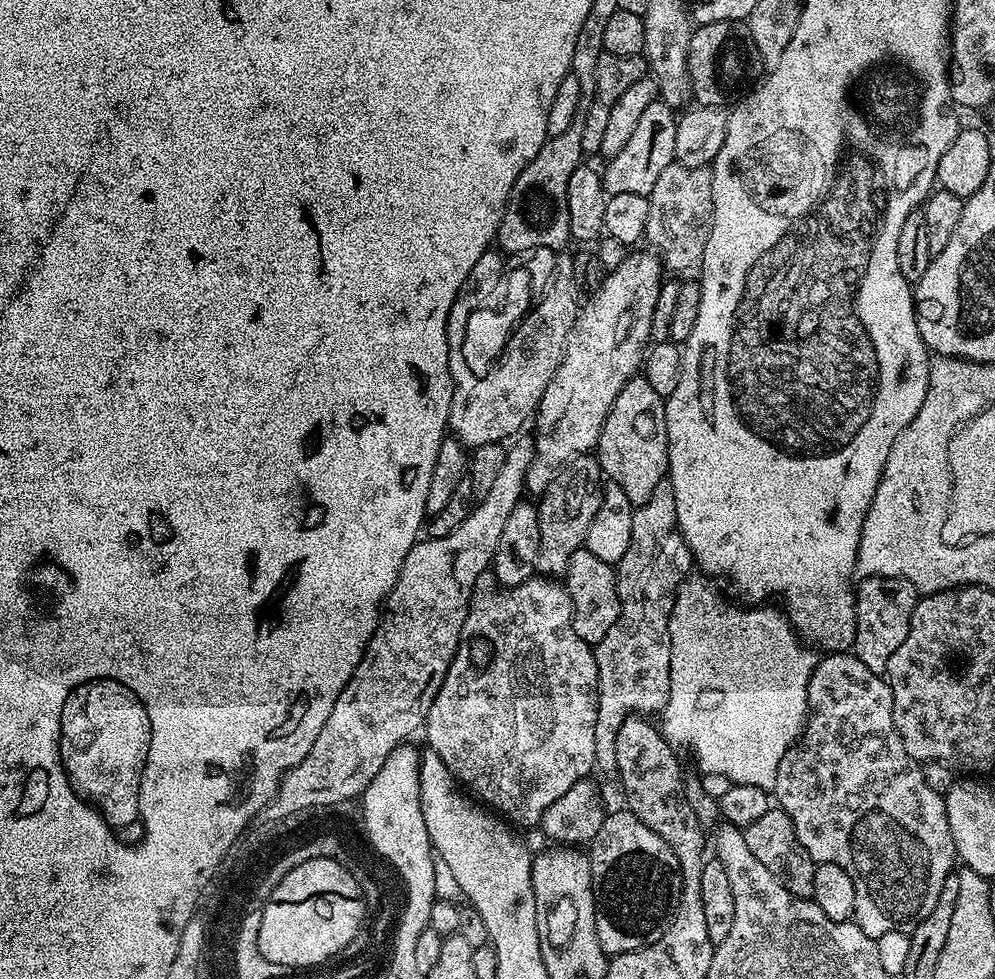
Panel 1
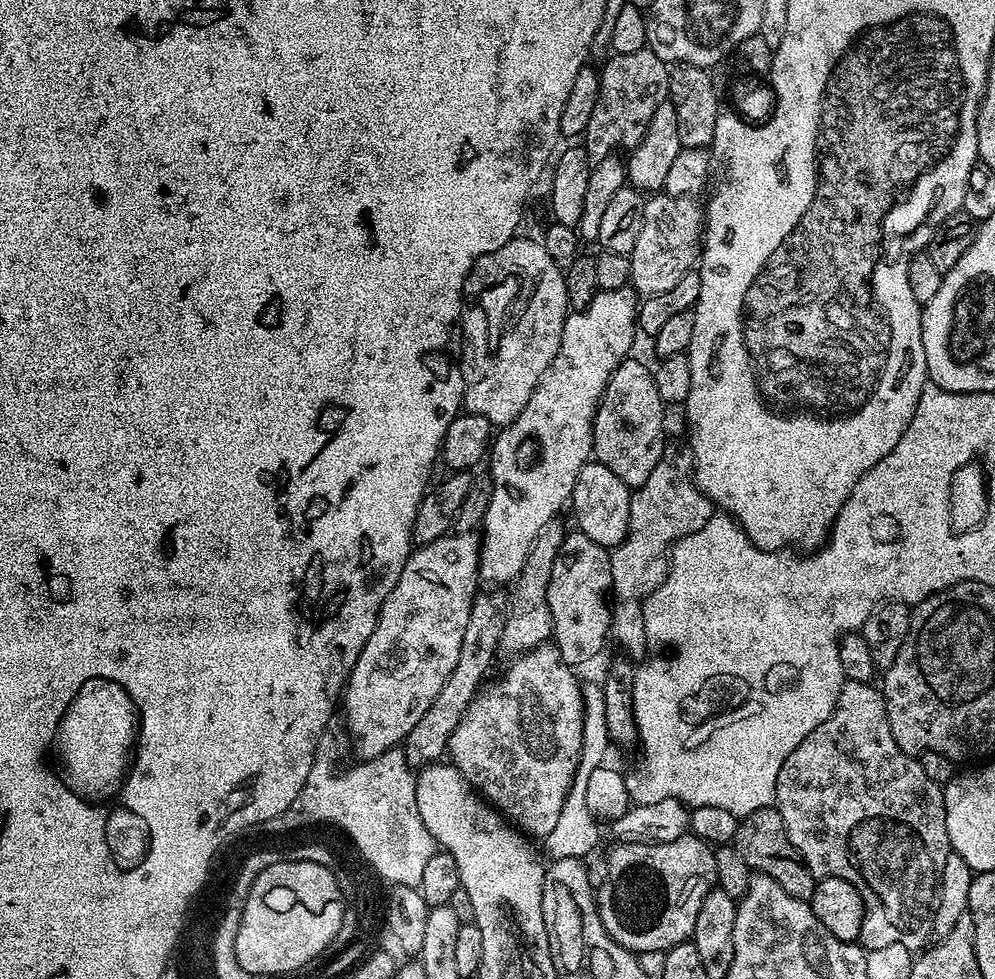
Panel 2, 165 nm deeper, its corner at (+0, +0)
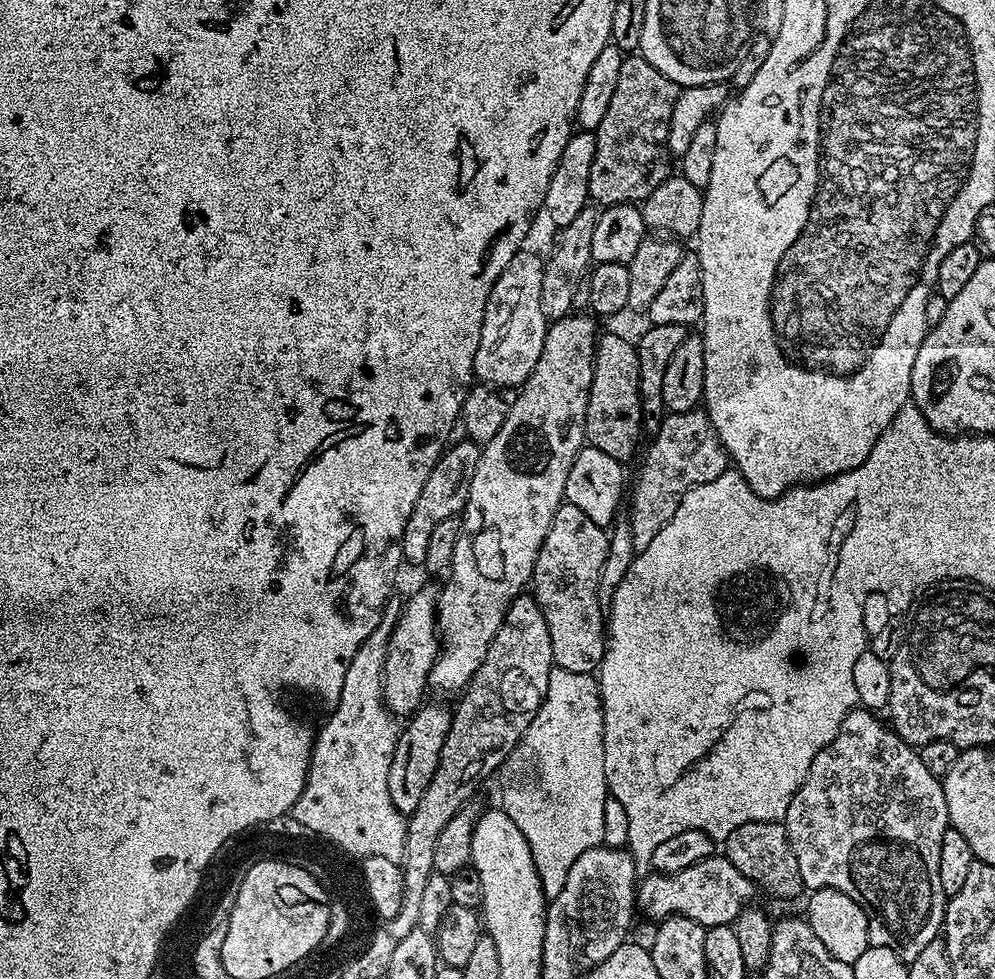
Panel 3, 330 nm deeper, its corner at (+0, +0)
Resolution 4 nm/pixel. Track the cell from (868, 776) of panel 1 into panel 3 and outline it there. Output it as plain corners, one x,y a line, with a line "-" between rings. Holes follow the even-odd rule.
863,706
853,708
840,727
840,733
829,742
825,748
818,750
814,762
810,762
810,770
802,782
802,786
794,794
790,806
786,810
782,821
786,834
790,838
790,846
794,850
794,858
798,858
798,874
802,874
802,882
805,889
833,888
842,890
842,894
850,894
854,902
862,906
862,910
868,919
868,943
871,946
886,946
897,952
906,962
918,958
930,942
934,942
941,935
944,926
944,910
946,897
942,878
938,875
938,858
942,851
942,834
946,834
949,828
948,807
946,806
946,794
941,777
930,774
926,770
926,762
922,762
919,751
909,746
900,739
898,733
893,732
887,723
879,720
875,711

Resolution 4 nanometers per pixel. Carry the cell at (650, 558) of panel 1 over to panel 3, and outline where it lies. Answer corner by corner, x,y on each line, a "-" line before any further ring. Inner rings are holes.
697,406
689,412
668,412
661,419
658,430
651,440
652,445
649,446
648,453
644,456
644,465
641,466
640,474
636,478
636,486
633,490
631,487
630,490
632,505
629,506
628,516
626,516
626,522
632,531
632,541
640,550
647,547
654,538
654,534
658,534
658,530
662,530
662,526
666,526
670,518
674,518
674,510
678,510
682,498
691,488
702,486
706,482
714,482
718,474
729,471
730,468
728,451
716,437
714,426
703,407

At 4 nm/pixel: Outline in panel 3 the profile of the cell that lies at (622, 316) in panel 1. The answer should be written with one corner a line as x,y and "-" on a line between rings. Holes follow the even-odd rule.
569,314
547,325
542,354
530,378
515,393
510,414
506,414
506,422
502,422
502,430
498,430
498,434
481,447
478,470
474,470
474,482
470,482
470,494
462,513
458,546
454,546
450,569
452,581
448,589
438,596
436,622
440,655
428,676
428,683
433,689
459,693
468,687
473,674
486,658
490,642
494,642
494,634
498,634
498,626
502,626
506,610
531,581
534,562
538,558
538,550
542,550
550,522
561,504
565,503
566,474
570,474
574,458
586,444
586,402
590,382
594,378
598,339
595,322
588,314

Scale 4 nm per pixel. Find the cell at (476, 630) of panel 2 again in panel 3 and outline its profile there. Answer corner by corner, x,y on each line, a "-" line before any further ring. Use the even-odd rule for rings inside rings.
428,704
416,709
412,713
408,724
403,725
397,735
394,754
390,762
390,802
399,812
409,813
418,806
422,794
426,794
426,786
430,786
430,778
434,778
434,770
438,770
438,758
442,754
442,745
446,742
446,734
450,734
452,712
444,709
440,704

